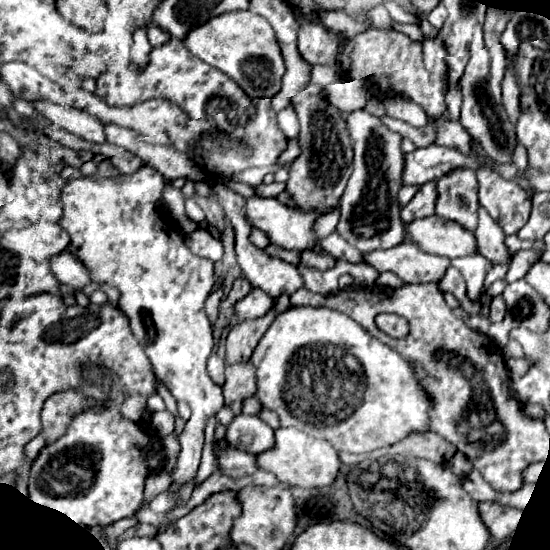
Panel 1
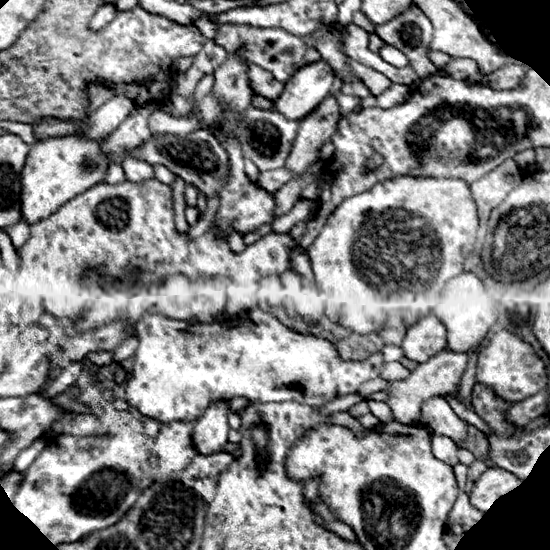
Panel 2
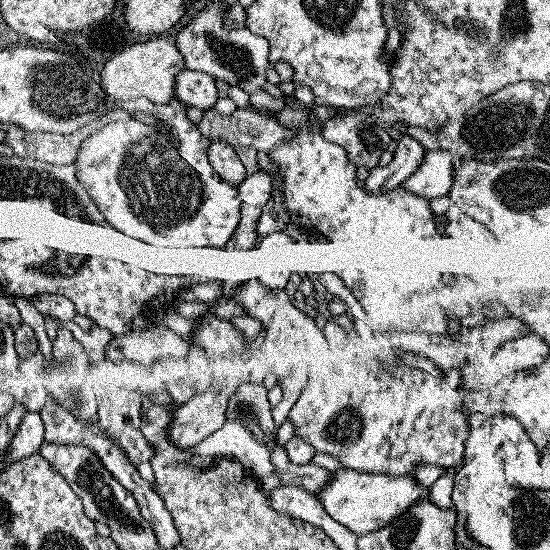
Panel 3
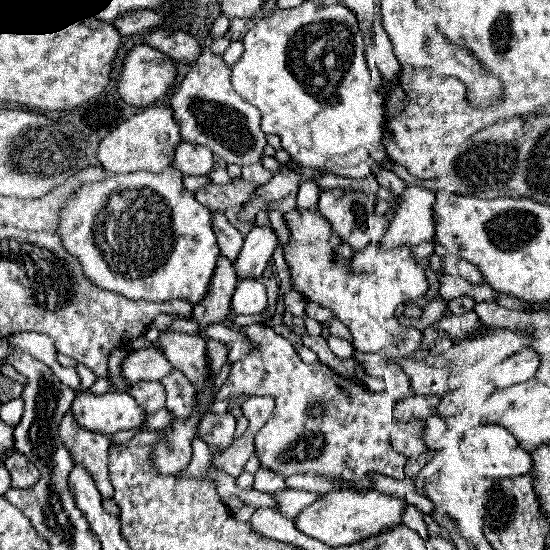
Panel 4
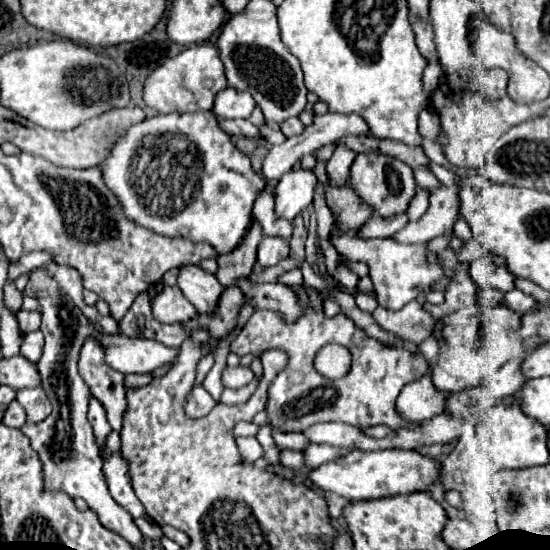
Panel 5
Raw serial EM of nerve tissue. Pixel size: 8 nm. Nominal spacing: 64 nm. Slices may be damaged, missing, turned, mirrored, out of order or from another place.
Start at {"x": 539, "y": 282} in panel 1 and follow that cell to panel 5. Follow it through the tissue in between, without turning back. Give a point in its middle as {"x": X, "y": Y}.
{"x": 18, "y": 372}

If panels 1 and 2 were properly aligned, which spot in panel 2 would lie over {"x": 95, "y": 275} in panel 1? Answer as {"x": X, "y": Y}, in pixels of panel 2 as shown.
{"x": 221, "y": 416}

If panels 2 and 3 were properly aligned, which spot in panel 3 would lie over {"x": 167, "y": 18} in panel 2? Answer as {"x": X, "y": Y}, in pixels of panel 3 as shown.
{"x": 175, "y": 519}

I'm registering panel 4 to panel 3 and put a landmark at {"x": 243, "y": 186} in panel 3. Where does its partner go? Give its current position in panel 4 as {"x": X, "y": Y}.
{"x": 239, "y": 248}

